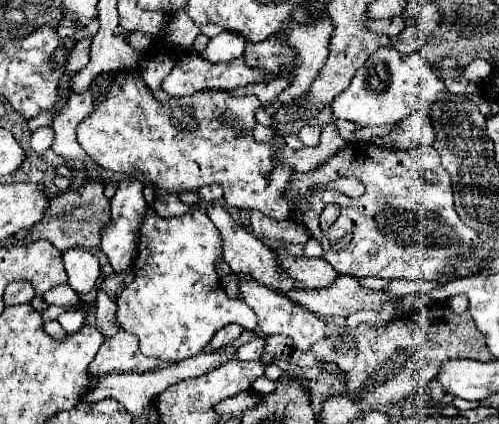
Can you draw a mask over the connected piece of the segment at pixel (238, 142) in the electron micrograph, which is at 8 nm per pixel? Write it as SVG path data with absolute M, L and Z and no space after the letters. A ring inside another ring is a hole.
M127 70L127 72L117 72L113 74L111 78L113 82L109 82L109 86L105 90L101 90L101 96L95 96L95 110L91 116L87 116L81 126L77 126L77 138L79 138L79 144L87 150L87 154L99 164L103 166L105 170L111 170L123 178L127 176L133 176L135 172L139 172L141 176L145 176L149 182L153 182L155 186L155 194L157 198L165 196L165 194L179 194L179 192L187 192L187 190L199 190L201 186L209 186L209 184L219 184L223 188L223 200L227 206L231 208L245 208L245 210L259 210L263 212L265 216L273 218L273 220L285 220L289 218L289 202L285 202L285 186L287 186L287 180L289 180L289 174L293 172L289 166L285 164L273 164L271 160L271 154L275 150L275 146L267 146L267 144L261 144L257 142L251 133L257 120L255 120L255 112L261 108L261 102L257 96L233 96L229 94L227 90L199 90L197 94L191 94L191 96L181 96L181 98L169 98L167 102L159 102L151 88L147 86L147 82L143 80L141 72L139 70Z

